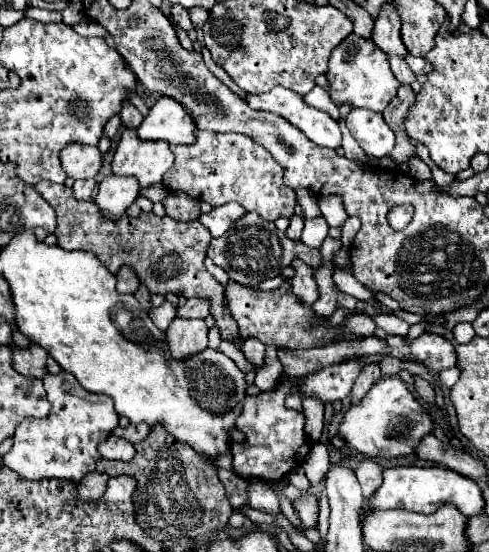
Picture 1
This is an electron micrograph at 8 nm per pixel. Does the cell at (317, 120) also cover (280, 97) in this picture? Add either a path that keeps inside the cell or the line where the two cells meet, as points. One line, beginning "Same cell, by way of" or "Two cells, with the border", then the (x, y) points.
Same cell, by way of (293, 106)

